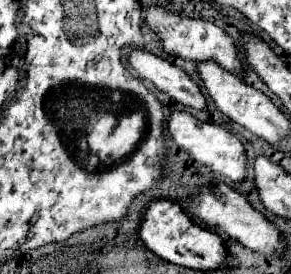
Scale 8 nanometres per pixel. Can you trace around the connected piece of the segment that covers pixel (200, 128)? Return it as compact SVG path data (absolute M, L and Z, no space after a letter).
M173 109L171 117L167 121L167 131L171 135L171 139L177 143L179 149L185 149L197 163L209 167L211 171L231 179L231 181L243 181L247 177L245 171L245 149L241 145L241 141L229 133L223 125L213 125L207 121L199 121L197 117L193 117L191 113L187 113L185 109Z

